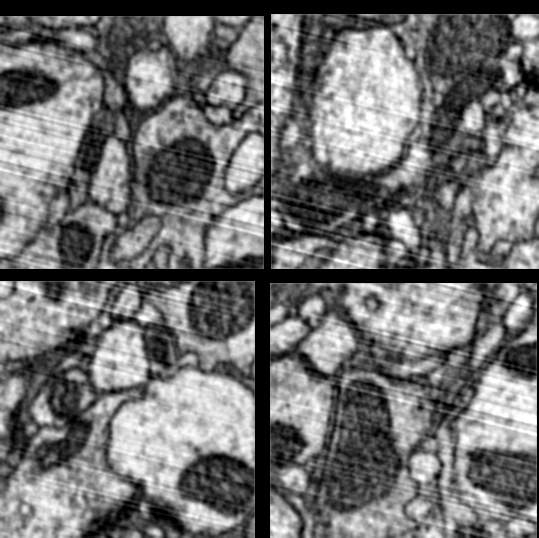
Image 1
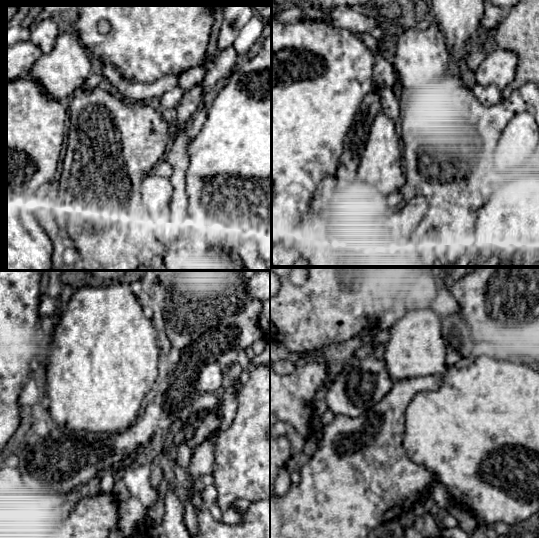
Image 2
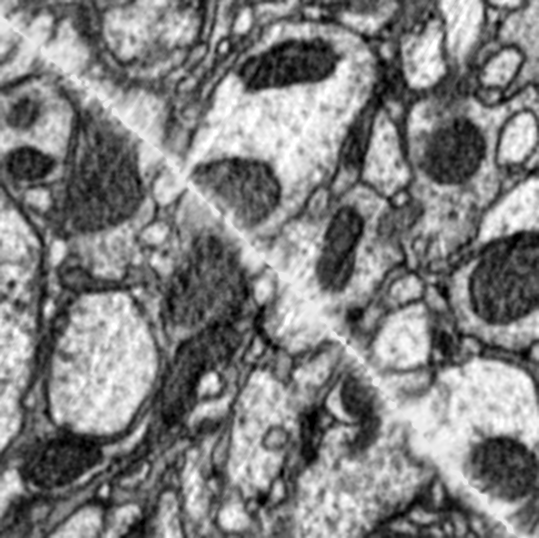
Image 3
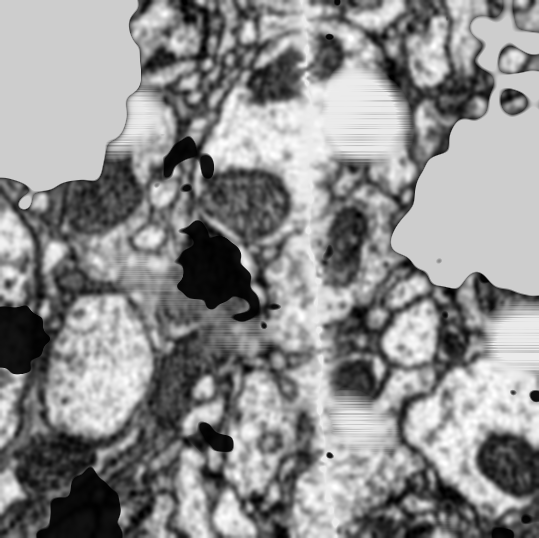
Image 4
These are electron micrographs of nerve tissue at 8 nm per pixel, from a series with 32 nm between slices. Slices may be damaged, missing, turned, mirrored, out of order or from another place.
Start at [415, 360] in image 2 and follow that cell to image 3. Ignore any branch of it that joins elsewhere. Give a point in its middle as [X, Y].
[405, 339]

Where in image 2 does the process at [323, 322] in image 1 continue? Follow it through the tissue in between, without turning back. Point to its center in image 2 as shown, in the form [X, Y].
[65, 70]

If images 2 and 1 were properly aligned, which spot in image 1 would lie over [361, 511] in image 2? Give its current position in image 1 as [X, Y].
[66, 523]

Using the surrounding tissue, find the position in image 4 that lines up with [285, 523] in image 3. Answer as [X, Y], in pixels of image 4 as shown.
[281, 525]

